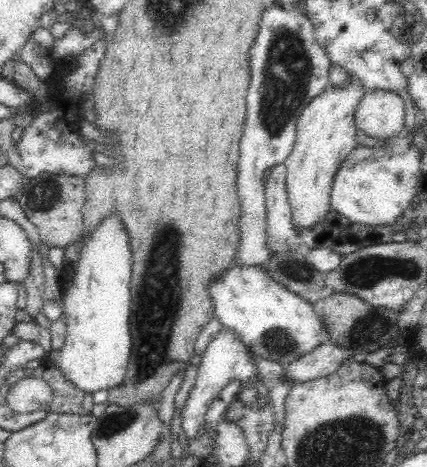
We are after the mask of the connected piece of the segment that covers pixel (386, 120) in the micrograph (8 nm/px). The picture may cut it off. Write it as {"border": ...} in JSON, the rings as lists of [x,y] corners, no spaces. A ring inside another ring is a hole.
{"border":[[[388,90],[366,93],[354,111],[356,129],[369,137],[388,141],[405,129],[404,100]]]}

